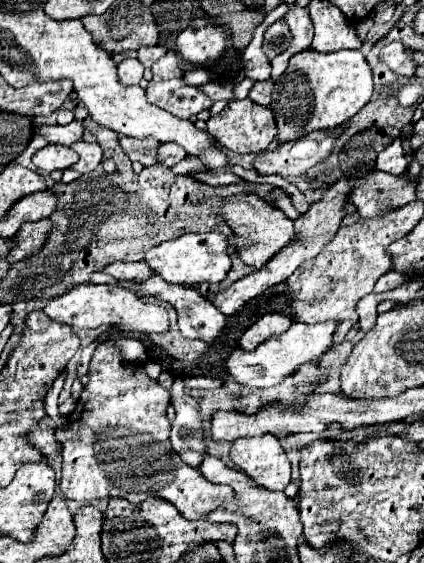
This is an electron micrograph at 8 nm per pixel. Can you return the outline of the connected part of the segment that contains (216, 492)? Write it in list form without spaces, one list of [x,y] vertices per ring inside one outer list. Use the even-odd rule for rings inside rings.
[[[103,342],[95,348],[89,364],[89,384],[85,386],[75,412],[69,416],[65,430],[55,430],[55,438],[61,444],[61,492],[69,500],[95,500],[95,498],[125,498],[139,504],[147,498],[161,498],[171,504],[187,520],[205,520],[223,502],[231,500],[233,488],[219,486],[209,480],[199,470],[189,468],[179,458],[179,470],[167,462],[177,452],[169,442],[171,422],[165,416],[169,404],[169,390],[161,388],[155,380],[147,376],[143,364],[129,362],[121,356],[115,342]],[[125,434],[151,434],[153,442],[167,444],[167,452],[135,452],[135,448],[145,450],[145,438],[121,438]],[[163,472],[163,476],[149,476]]]

